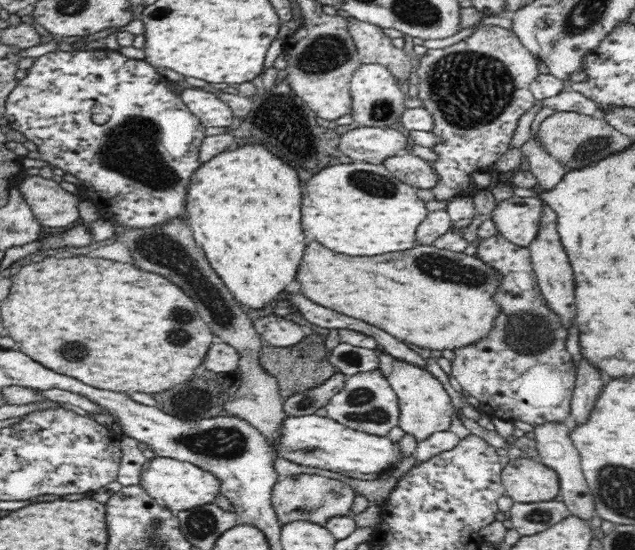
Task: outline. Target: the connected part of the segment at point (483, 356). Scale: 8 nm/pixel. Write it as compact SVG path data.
M501 234L478 238L475 243L478 246L475 254L478 259L502 274L501 286L494 295L494 300L502 311L498 314L492 331L484 339L454 350L455 359L451 363L454 379L463 391L468 391L478 399L480 411L488 416L511 422L524 421L533 426L546 424L546 421L569 422L577 368L566 350L566 330L560 326L558 316L549 312L537 286L529 248L508 242Z

